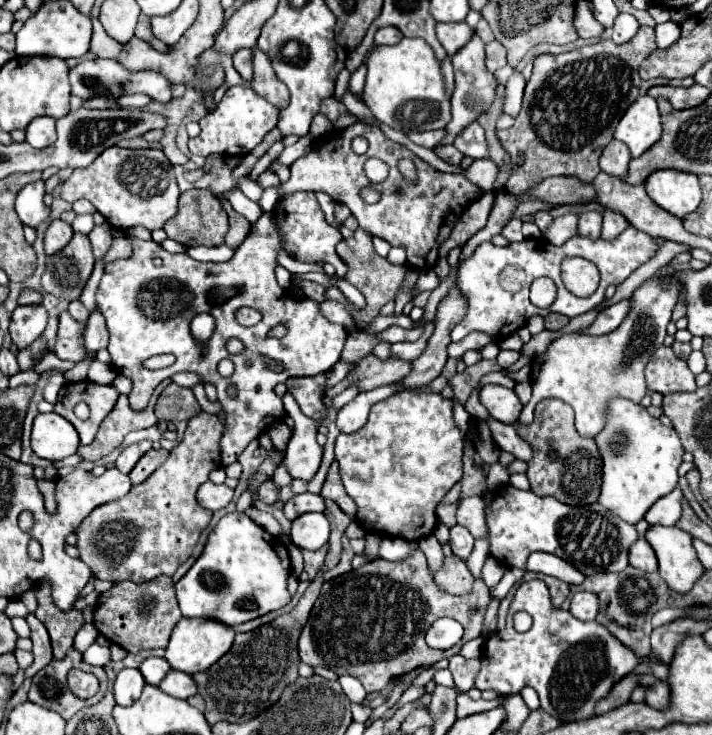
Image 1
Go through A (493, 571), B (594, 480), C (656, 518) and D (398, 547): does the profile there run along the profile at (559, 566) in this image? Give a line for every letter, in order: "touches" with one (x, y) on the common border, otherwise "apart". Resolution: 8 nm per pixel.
A: apart
B: apart
C: apart
D: apart

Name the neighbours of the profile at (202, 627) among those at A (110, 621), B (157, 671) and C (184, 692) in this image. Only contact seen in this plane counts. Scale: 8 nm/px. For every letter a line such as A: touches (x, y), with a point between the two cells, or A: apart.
A: touches (172, 630)
B: touches (168, 662)
C: touches (182, 671)

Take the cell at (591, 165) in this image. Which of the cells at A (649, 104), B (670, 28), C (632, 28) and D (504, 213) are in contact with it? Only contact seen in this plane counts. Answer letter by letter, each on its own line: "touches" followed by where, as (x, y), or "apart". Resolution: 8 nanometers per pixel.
A: touches (624, 112)
B: touches (654, 38)
C: touches (629, 41)
D: touches (510, 192)

